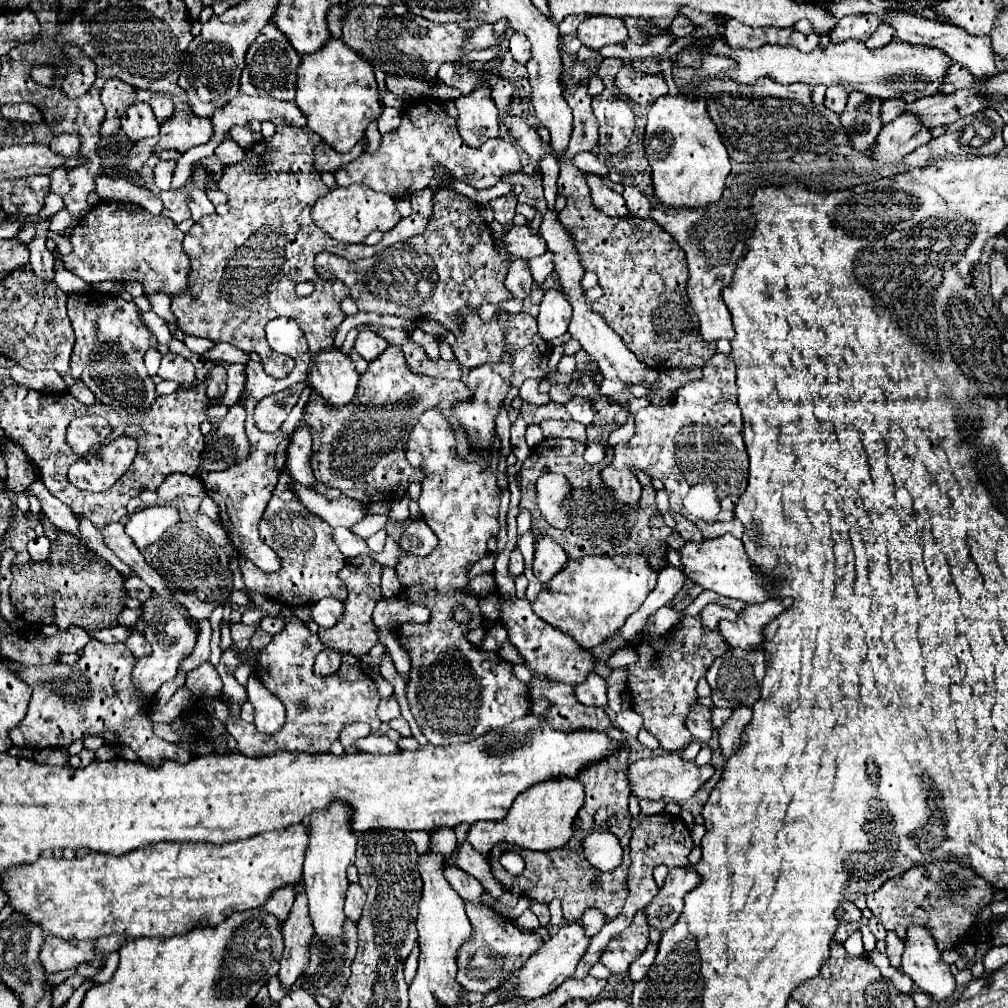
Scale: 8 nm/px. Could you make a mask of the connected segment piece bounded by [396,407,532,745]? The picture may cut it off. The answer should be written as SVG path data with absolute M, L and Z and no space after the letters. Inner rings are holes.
M440 407L426 409L410 433L406 459L426 475L418 503L422 519L438 537L438 547L425 557L405 552L396 563L400 593L410 603L426 603L432 611L428 623L404 623L398 629L398 643L406 649L412 661L410 683L406 689L410 709L420 731L432 745L472 741L528 715L532 709L528 685L514 675L512 663L504 661L498 653L478 649L466 639L468 631L484 625L478 597L468 593L466 587L470 581L470 567L488 555L486 543L500 531L498 515L502 491L496 483L496 475L502 449L500 437L494 435L488 459L468 463L456 455L454 433ZM452 603L468 607L472 615L468 625L460 625L452 619Z

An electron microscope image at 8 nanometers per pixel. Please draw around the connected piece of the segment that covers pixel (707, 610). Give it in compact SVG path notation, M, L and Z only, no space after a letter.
M712 603L712 605L706 605L704 609L702 609L702 613L700 613L700 617L702 617L702 627L704 627L704 631L718 631L718 623L722 621L722 619L738 619L738 613L734 613L732 609L728 609L728 607L722 607L722 605L716 605L716 603Z

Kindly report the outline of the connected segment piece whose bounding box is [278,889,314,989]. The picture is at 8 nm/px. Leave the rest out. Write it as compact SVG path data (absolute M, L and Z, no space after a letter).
M300 889L288 919L282 925L282 935L284 935L286 947L282 953L278 979L282 981L282 985L286 989L298 979L300 973L306 971L306 967L310 963L310 941L312 941L314 929L312 929L312 919L308 915L306 903L308 903L306 893Z

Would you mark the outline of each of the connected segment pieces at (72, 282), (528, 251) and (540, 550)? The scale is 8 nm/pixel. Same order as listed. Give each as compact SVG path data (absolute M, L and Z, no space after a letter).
M56 253L56 285L62 289L62 291L90 291L90 285L80 281L76 275L68 273L64 269L64 263L60 259L60 255Z
M514 225L502 239L502 245L508 253L522 259L534 259L546 253L544 239L540 239L538 233L532 233L528 225Z
M540 537L536 541L536 553L534 553L534 575L546 583L550 581L556 573L564 569L564 563L568 563L568 555L564 549L552 541L550 537Z

